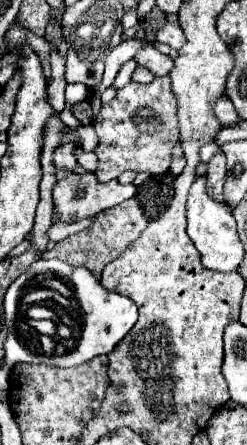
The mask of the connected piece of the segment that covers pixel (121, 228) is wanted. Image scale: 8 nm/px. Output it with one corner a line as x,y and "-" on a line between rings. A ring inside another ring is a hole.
128,199
104,213
98,215
96,223
76,235
70,235
66,239
62,239
60,243
54,245
54,249
48,249
42,253
44,259
60,259
60,261
68,261
68,265
84,265
86,269
92,271
92,275
96,279
100,279
102,269
116,257
120,257
120,253
124,253
124,249
134,243
140,233
148,227
148,219
144,217
144,211
140,209
136,199

